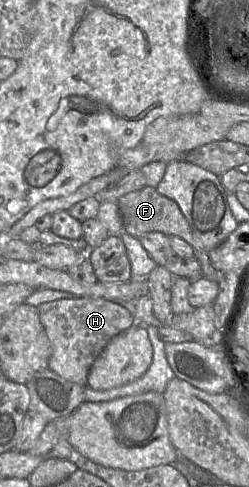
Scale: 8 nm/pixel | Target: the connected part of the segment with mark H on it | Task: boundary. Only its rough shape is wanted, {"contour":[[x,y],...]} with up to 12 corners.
{"contour":[[98,297],[37,309],[52,346],[48,369],[87,386],[108,342],[136,324]]}

